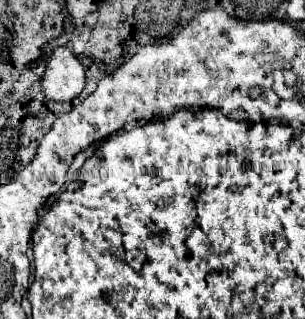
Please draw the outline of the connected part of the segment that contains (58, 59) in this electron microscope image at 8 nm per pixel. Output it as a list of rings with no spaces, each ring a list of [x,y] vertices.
[[[61,46],[55,52],[57,54],[51,56],[47,62],[47,70],[43,74],[41,86],[49,100],[55,102],[73,100],[85,88],[85,70],[69,48]]]

